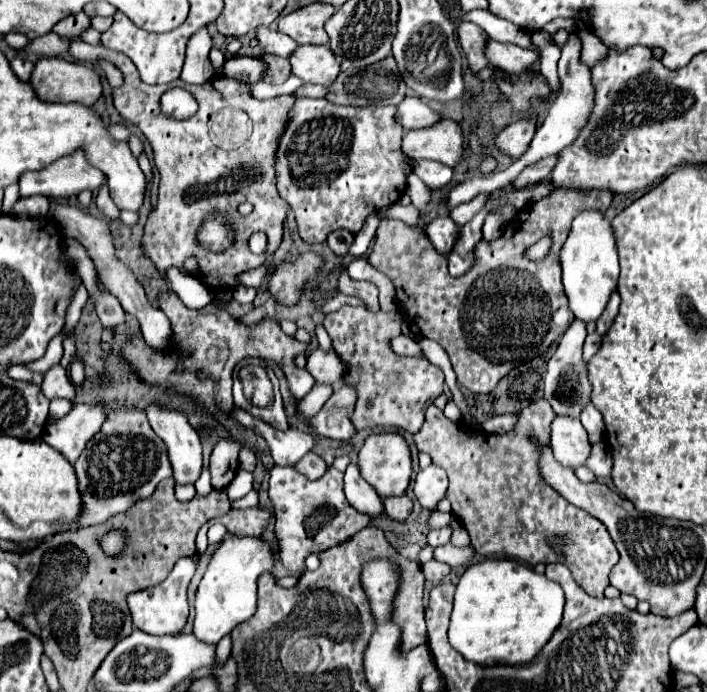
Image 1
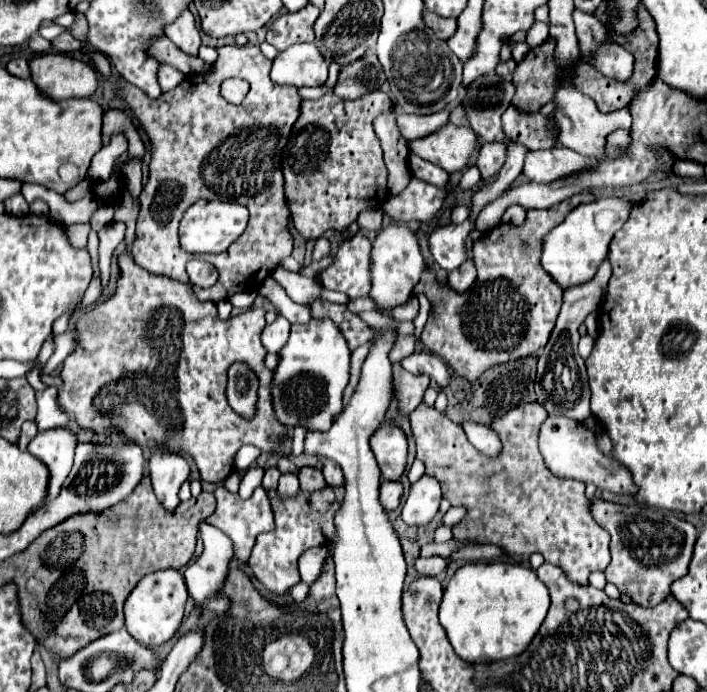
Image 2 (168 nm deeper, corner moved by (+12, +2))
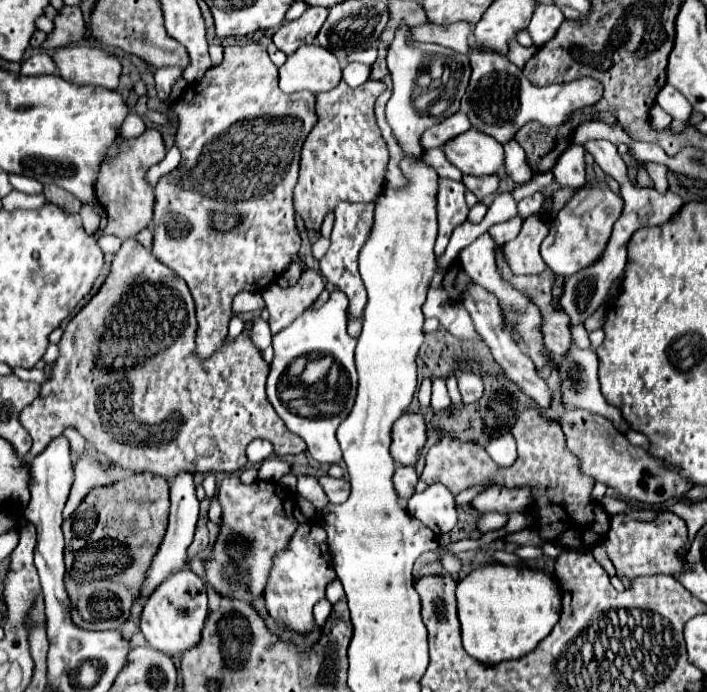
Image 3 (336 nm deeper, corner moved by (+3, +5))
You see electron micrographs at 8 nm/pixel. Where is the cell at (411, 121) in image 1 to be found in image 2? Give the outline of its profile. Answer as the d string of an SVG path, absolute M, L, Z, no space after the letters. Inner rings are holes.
M444 109L440 113L432 113L432 115L398 115L398 127L400 133L406 137L406 141L414 141L414 139L422 139L438 129L442 129L446 123L450 121L450 111Z

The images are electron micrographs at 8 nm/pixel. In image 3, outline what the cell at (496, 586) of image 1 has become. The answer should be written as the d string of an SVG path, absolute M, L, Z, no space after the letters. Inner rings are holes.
M487 564L457 584L457 614L463 648L483 664L499 664L529 654L559 622L561 588L551 574L527 566Z

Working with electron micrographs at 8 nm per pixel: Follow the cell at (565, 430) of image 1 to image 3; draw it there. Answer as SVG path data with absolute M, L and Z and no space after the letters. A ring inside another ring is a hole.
M565 410L559 418L559 424L565 434L565 446L579 460L581 474L607 484L619 492L623 500L643 502L645 506L659 506L669 498L689 490L687 480L681 478L677 470L665 470L661 460L651 458L643 448L631 446L625 436L603 416L591 414L587 410Z

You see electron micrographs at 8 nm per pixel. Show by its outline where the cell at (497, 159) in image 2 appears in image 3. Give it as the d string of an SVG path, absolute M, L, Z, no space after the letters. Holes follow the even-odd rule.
M463 176L463 184L467 186L467 190L471 190L479 200L483 200L485 196L491 196L497 192L499 188L499 180L501 176Z

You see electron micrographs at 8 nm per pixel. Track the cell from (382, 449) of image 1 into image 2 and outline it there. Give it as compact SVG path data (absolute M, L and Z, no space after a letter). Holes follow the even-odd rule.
M382 425L370 439L372 451L382 471L382 479L400 479L406 467L408 439L398 425Z

